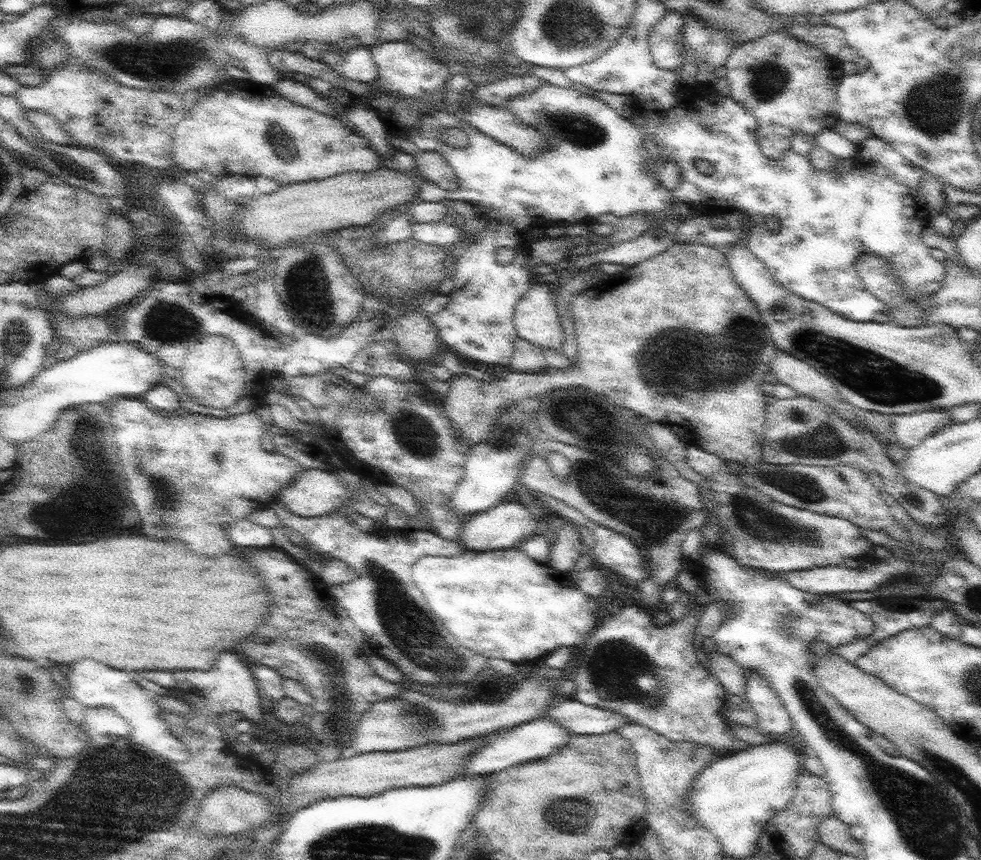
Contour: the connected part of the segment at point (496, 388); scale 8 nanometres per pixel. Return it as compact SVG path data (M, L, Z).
M675 242L668 250L664 250L664 252L656 254L656 256L644 260L641 264L625 267L625 270L620 275L613 276L605 282L598 282L598 284L586 289L582 294L578 294L574 298L574 302L572 302L572 316L579 352L578 359L576 359L576 362L571 363L568 369L548 369L538 373L515 372L508 369L506 374L500 372L492 382L482 382L464 373L458 375L458 378L452 379L449 382L450 387L444 398L443 407L450 417L450 428L456 434L456 440L462 439L462 444L467 443L468 446L476 446L482 440L486 440L486 436L492 432L490 428L494 428L494 421L499 417L499 412L504 407L509 407L522 399L537 397L539 394L545 394L555 389L568 389L580 386L605 395L621 410L628 410L634 414L649 418L652 422L663 425L677 424L681 426L688 435L689 443L707 450L710 454L721 456L726 462L728 460L735 460L738 464L742 465L762 462L762 442L765 436L766 407L768 405L766 402L767 396L762 391L762 384L764 384L764 379L768 372L770 372L770 366L778 349L770 335L770 330L764 325L760 312L756 309L756 304L752 301L752 298L746 295L746 291L742 291L738 286L725 258L726 254L713 246L692 244L691 242Z

